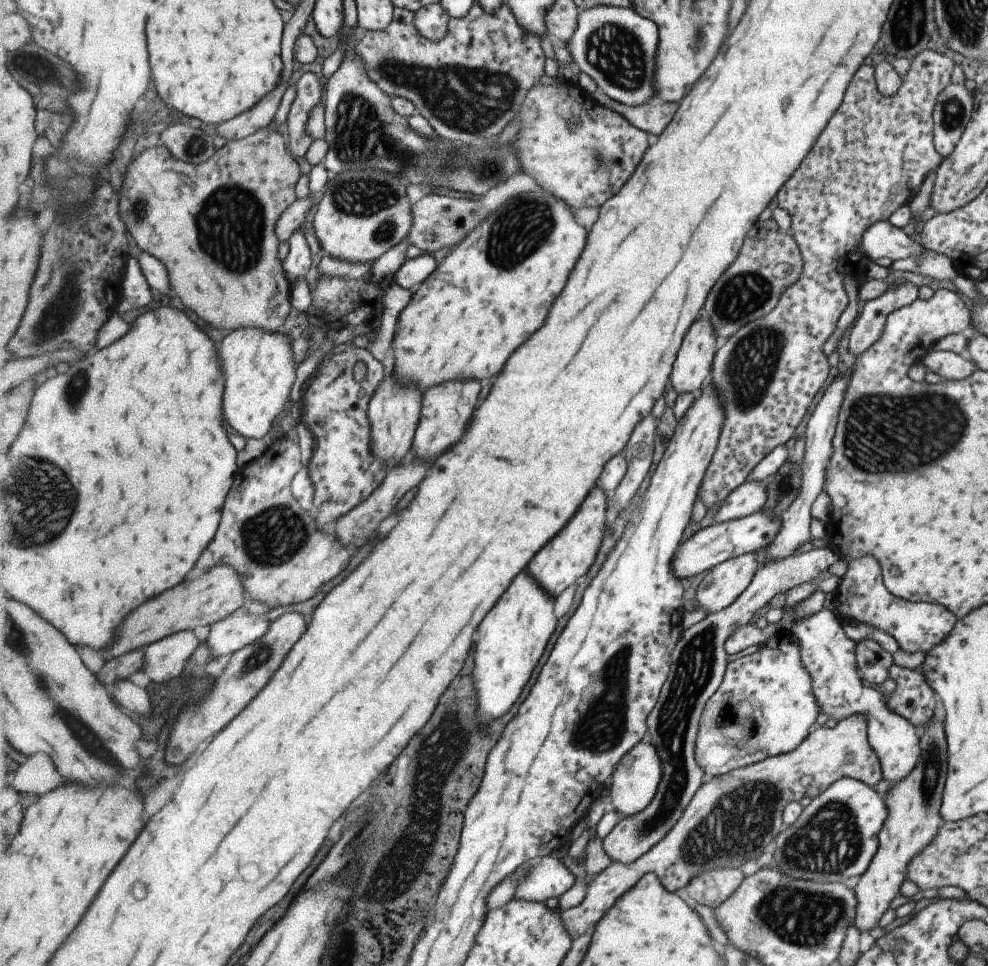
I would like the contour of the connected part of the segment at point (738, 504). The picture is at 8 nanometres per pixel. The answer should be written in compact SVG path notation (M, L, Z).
M763 481L761 483L743 483L720 506L714 516L713 524L741 520L743 517L748 517L762 508L765 499L766 487Z

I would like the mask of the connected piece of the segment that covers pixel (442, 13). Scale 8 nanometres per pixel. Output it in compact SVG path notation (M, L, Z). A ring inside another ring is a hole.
M429 5L416 13L416 25L431 42L442 41L448 33L450 12L442 5Z

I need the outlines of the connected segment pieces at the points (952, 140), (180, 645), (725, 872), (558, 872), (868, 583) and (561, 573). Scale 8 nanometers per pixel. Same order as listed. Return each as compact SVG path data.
M964 82L947 85L932 108L932 143L935 152L947 158L966 129L972 113L972 93L967 94Z
M193 630L165 637L146 648L143 671L155 682L169 681L187 668L187 662L201 646L202 642Z
M713 869L696 877L686 888L689 899L709 907L718 907L744 884L741 869Z
M552 856L543 857L518 885L514 899L545 902L553 896L563 896L573 884L575 876L563 862Z
M871 555L846 561L845 574L839 578L835 590L831 588L835 596L834 609L839 610L841 621L851 618L871 624L891 635L898 648L909 653L927 653L948 636L956 618L944 606L933 602L909 602L893 596L885 588L878 562Z
M595 488L593 494L589 494L589 498L583 502L581 510L573 516L569 526L565 526L565 530L561 530L561 534L553 538L553 542L549 542L549 546L545 546L545 550L541 550L537 558L533 558L531 562L533 574L541 578L541 586L545 586L544 589L554 597L563 594L571 584L576 584L581 577L587 576L589 570L593 568L605 536L608 502L605 488Z

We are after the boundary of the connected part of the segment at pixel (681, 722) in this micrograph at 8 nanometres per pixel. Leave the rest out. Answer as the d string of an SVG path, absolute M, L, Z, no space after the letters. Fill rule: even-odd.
M813 548L809 552L792 554L776 563L763 564L749 588L727 609L710 614L682 634L673 651L672 668L668 681L648 718L650 740L656 744L664 762L664 780L652 804L635 815L623 817L619 824L603 837L603 844L612 862L632 863L659 844L680 821L691 799L706 781L700 762L696 758L696 742L700 731L700 718L709 699L721 688L726 676L727 639L742 626L747 626L762 613L775 594L785 594L790 588L809 583L825 572L839 556L829 548Z

